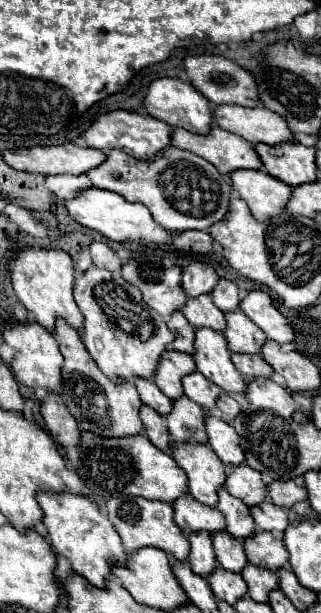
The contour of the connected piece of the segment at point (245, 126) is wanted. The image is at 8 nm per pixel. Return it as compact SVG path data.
M217 105L213 109L213 123L253 145L277 145L293 139L285 119L261 105L249 109L241 105Z

